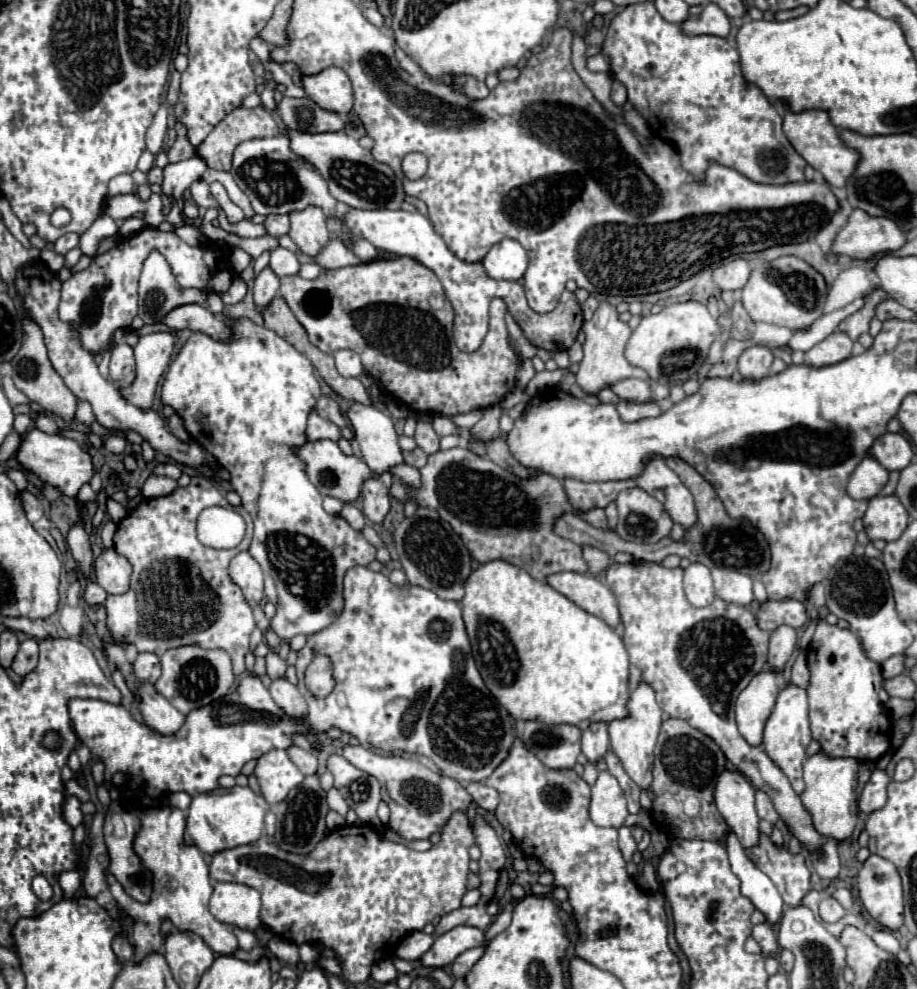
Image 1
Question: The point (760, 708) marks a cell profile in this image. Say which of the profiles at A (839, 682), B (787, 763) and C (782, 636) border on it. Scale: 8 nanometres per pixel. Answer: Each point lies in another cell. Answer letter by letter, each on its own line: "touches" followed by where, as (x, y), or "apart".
A: apart
B: touches (770, 714)
C: touches (773, 671)

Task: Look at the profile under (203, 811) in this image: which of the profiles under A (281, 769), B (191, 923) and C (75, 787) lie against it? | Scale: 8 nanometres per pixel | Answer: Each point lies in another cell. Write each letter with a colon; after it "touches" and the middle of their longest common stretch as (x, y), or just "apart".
A: touches (266, 800)
B: touches (191, 844)
C: apart

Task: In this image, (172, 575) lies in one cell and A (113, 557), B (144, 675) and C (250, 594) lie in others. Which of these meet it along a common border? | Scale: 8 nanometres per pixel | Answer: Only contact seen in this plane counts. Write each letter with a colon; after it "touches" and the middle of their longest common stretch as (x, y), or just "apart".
A: touches (130, 575)
B: touches (150, 652)
C: touches (234, 581)

